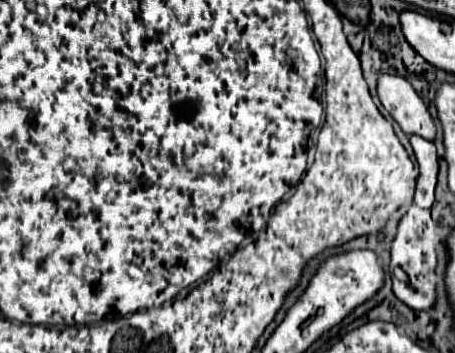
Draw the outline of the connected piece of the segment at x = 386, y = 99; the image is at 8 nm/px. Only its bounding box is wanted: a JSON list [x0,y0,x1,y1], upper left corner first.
[377,74,435,140]

